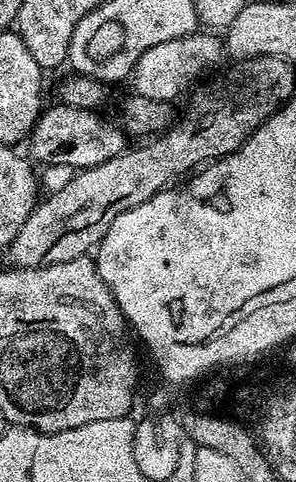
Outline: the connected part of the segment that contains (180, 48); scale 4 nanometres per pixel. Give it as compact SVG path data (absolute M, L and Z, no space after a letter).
M204 30L183 39L156 44L140 56L133 68L130 75L131 89L135 95L152 98L153 101L175 101L176 97L182 93L185 95L202 78L200 76L206 68L216 65L225 54L223 39Z

